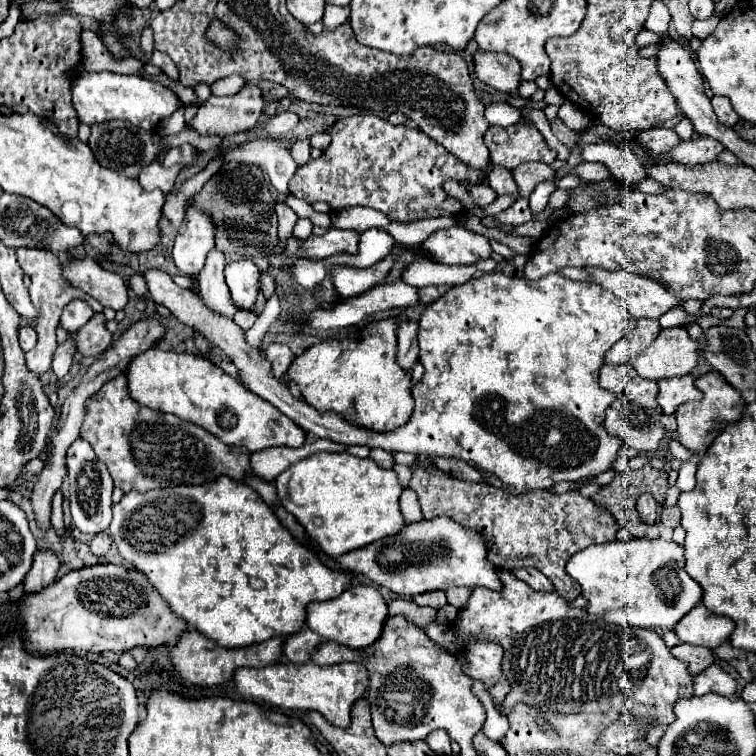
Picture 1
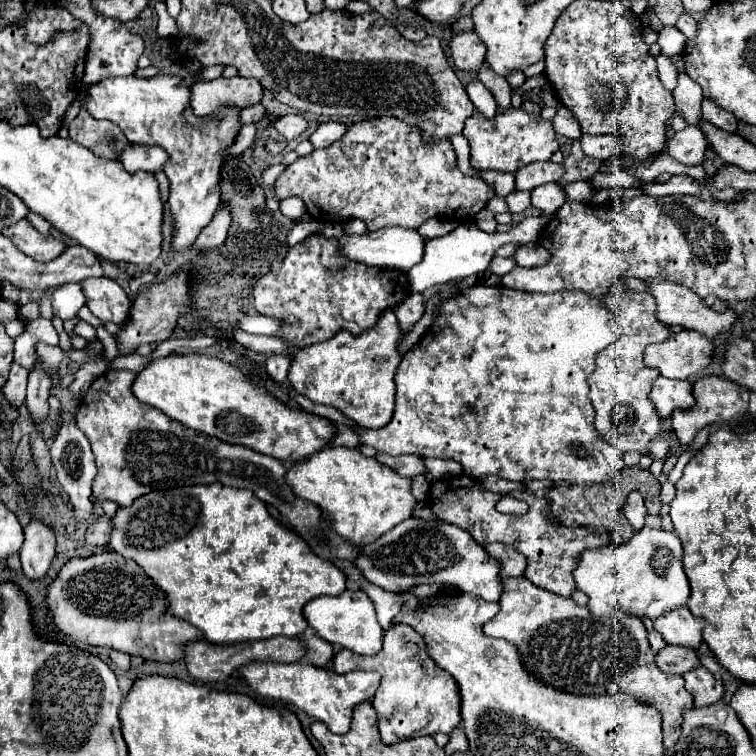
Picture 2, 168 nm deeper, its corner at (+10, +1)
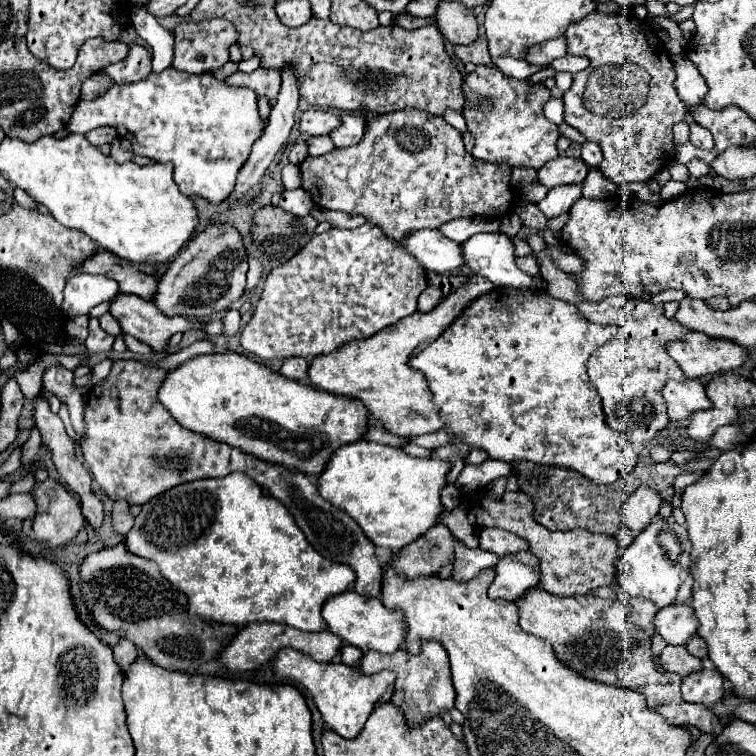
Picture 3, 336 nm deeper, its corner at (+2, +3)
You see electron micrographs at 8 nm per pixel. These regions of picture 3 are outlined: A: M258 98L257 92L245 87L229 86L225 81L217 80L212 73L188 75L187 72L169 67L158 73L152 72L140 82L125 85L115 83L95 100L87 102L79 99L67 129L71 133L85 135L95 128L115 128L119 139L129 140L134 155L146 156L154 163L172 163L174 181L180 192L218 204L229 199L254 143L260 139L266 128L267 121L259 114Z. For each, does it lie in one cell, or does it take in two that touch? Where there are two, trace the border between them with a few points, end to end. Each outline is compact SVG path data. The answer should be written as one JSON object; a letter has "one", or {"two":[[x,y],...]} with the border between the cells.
{"A":"one"}

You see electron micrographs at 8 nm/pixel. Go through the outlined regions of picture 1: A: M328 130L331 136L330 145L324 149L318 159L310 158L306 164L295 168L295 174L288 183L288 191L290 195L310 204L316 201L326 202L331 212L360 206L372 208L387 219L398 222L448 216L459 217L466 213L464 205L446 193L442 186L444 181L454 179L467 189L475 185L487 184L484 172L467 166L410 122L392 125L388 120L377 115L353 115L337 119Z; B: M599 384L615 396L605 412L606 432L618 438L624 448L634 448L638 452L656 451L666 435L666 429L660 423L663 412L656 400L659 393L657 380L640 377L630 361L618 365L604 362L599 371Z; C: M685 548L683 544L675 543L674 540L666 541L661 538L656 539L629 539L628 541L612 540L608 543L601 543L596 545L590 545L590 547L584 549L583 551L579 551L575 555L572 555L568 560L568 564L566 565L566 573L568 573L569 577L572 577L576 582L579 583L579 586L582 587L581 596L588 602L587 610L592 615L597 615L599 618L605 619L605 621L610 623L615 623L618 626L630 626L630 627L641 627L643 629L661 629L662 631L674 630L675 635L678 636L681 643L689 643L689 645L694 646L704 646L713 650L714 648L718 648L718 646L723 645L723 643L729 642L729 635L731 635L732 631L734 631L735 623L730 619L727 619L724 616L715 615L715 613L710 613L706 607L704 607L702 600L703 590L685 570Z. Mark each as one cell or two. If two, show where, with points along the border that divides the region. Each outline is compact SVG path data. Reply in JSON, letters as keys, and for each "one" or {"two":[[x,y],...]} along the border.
{"A":"one","B":"one","C":{"two":[[700,603],[691,609],[673,627],[674,629]]}}

